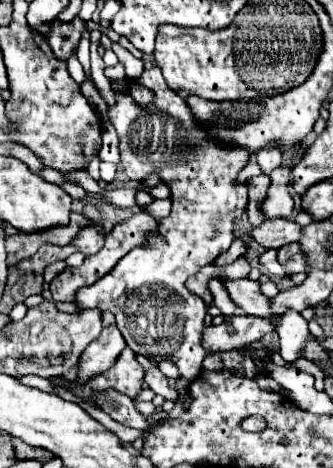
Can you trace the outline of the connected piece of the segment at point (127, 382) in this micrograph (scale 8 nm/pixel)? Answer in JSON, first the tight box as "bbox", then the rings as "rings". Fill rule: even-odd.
{"bbox":[69,347,145,403],"rings":[[[127,347],[127,349],[123,349],[117,363],[109,371],[93,377],[89,381],[89,385],[73,385],[69,389],[73,393],[85,397],[89,403],[93,403],[91,391],[105,391],[109,387],[117,389],[121,393],[127,393],[129,397],[135,397],[143,389],[143,375],[145,375],[143,367],[137,363],[135,353]]]}

